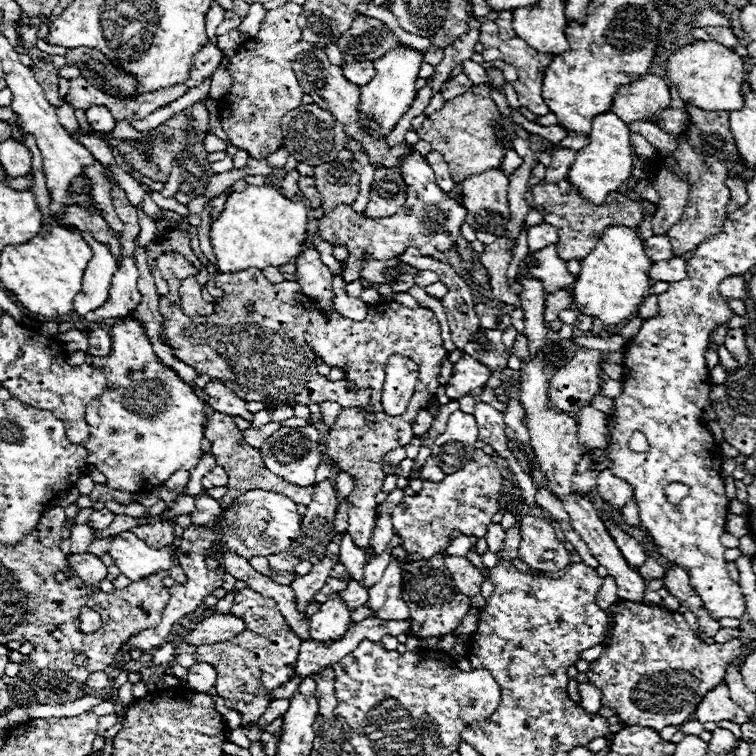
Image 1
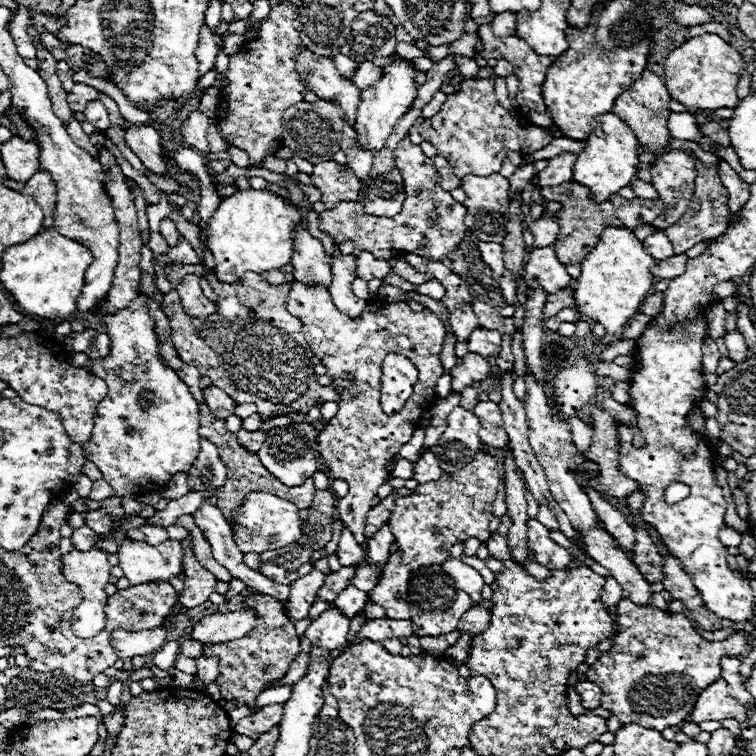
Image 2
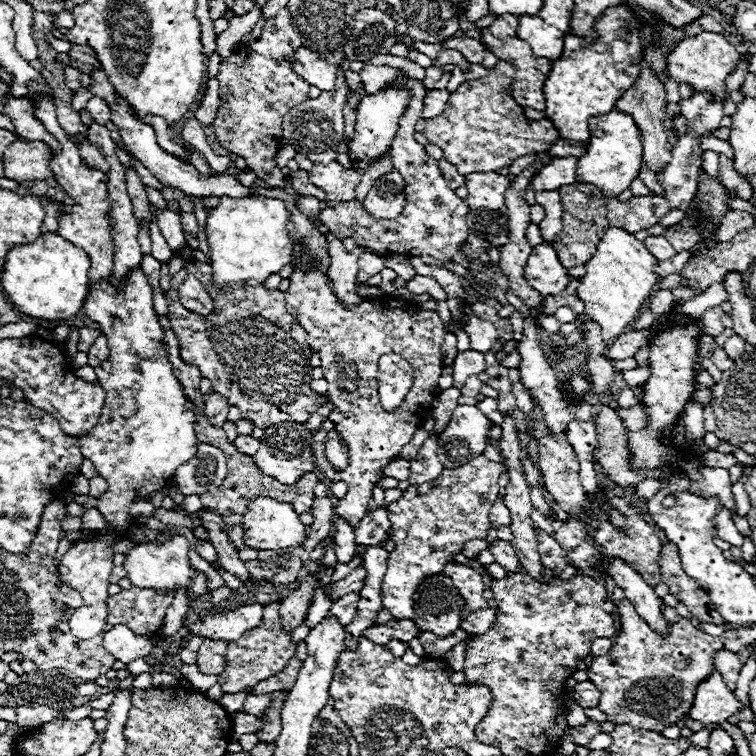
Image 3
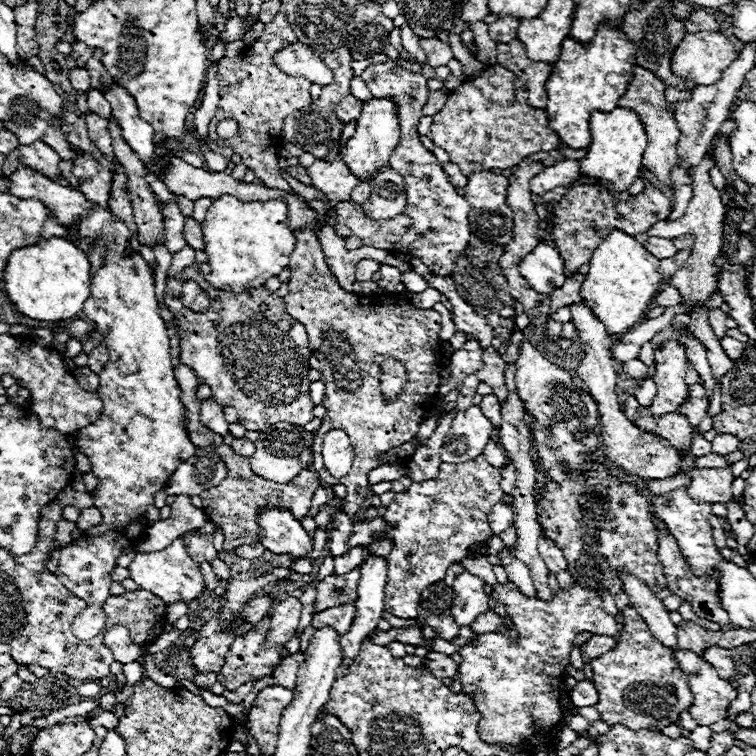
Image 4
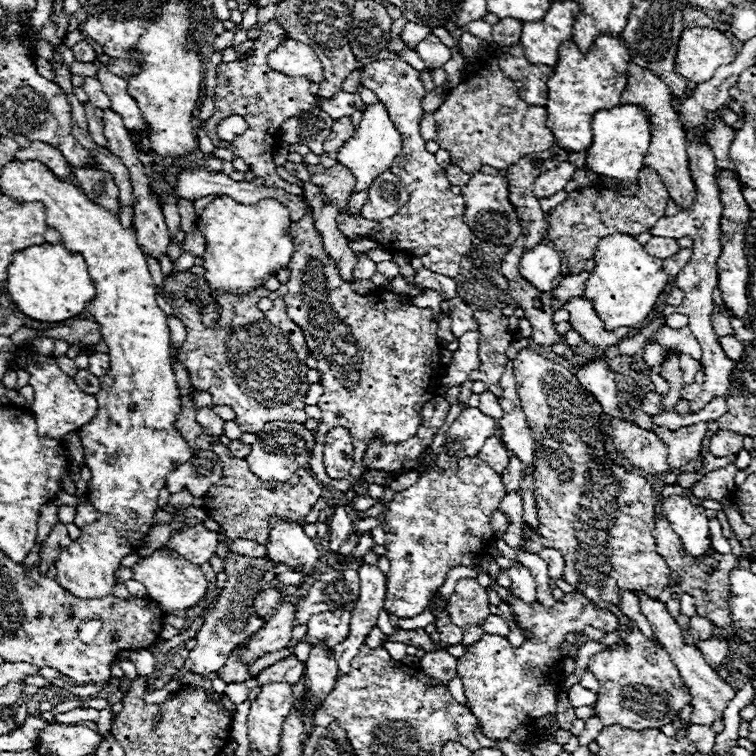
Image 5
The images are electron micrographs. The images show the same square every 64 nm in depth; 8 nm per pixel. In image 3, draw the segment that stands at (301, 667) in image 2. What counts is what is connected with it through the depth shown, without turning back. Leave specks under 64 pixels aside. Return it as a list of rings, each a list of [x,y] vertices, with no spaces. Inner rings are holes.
[[[302,640],[298,644],[298,652],[296,656],[288,662],[288,668],[284,668],[284,672],[280,672],[280,676],[272,676],[268,680],[262,680],[252,694],[264,694],[264,692],[272,692],[272,690],[290,690],[298,678],[300,666],[304,664],[306,658],[306,642]]]

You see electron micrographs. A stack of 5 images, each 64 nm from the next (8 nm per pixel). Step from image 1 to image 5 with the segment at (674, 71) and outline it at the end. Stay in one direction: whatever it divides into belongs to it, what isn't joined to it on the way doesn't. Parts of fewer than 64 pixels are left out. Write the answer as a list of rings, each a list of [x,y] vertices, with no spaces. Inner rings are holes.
[[[686,28],[678,42],[674,70],[690,82],[702,84],[714,76],[716,68],[730,64],[734,58],[736,50],[722,32],[710,28]]]

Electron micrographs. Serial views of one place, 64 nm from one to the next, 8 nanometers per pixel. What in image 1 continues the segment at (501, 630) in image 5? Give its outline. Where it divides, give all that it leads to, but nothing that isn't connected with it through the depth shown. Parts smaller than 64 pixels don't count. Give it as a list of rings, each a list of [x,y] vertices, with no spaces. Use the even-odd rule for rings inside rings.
[[[472,608],[472,610],[462,618],[460,626],[456,628],[456,634],[458,634],[458,636],[468,636],[468,634],[472,634],[472,632],[476,630],[476,624],[478,624],[478,610]]]

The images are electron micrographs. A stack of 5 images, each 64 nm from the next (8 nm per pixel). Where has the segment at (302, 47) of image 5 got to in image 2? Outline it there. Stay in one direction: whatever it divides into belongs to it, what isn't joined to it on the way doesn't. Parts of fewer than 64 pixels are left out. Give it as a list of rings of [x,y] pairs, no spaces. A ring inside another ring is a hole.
[[[306,50],[296,58],[296,72],[306,90],[322,100],[336,100],[340,104],[340,118],[350,126],[356,124],[360,90],[336,70],[328,56]]]

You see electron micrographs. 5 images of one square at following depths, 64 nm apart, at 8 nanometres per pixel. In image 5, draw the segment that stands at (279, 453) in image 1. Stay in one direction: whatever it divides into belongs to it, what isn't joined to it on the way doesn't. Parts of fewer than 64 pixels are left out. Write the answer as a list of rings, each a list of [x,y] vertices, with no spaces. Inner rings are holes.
[[[272,422],[262,428],[258,434],[258,442],[252,444],[252,452],[246,456],[250,470],[264,482],[286,482],[296,470],[306,468],[310,460],[310,452],[314,448],[314,432],[306,430],[304,424],[292,422]]]

